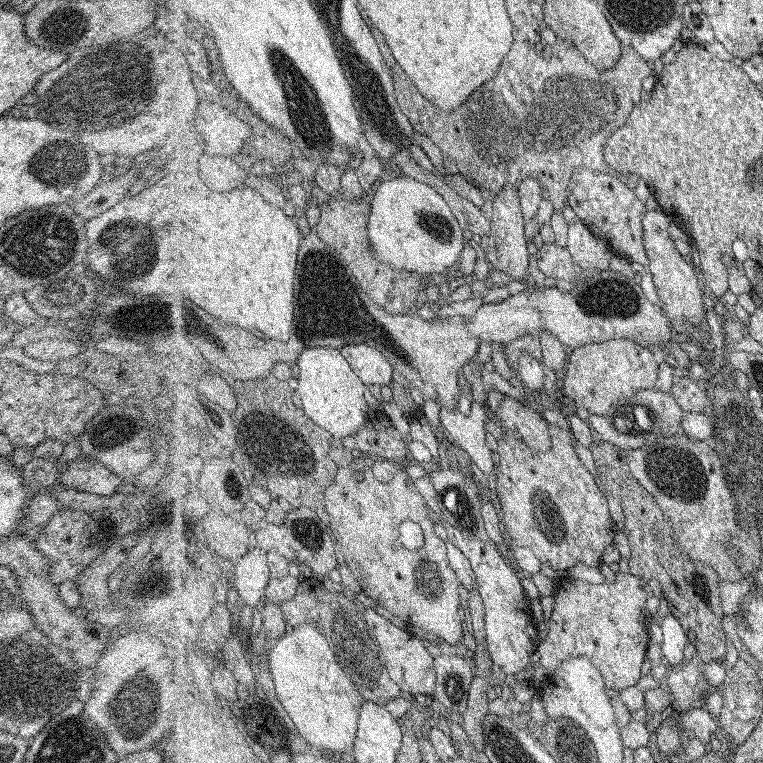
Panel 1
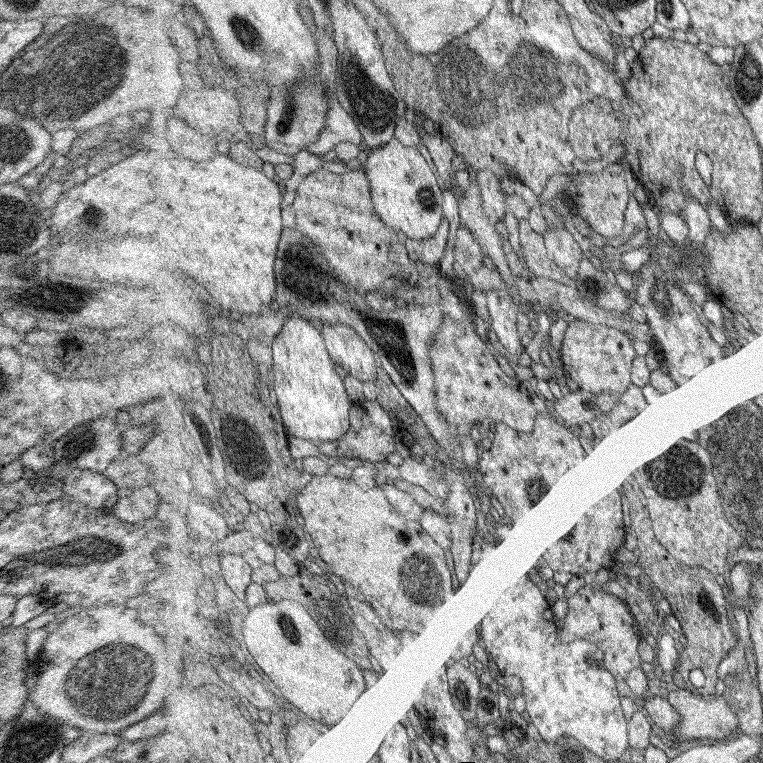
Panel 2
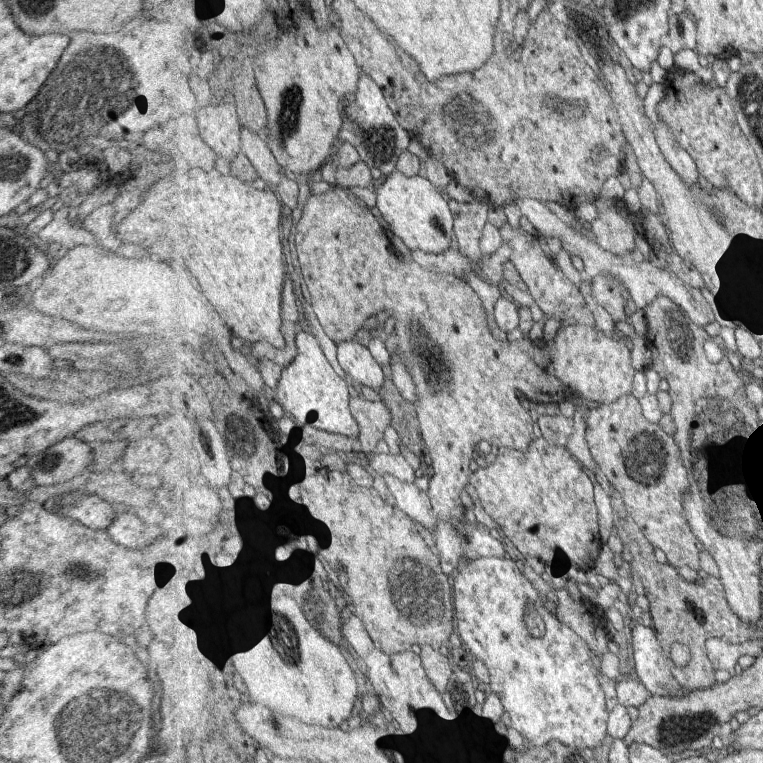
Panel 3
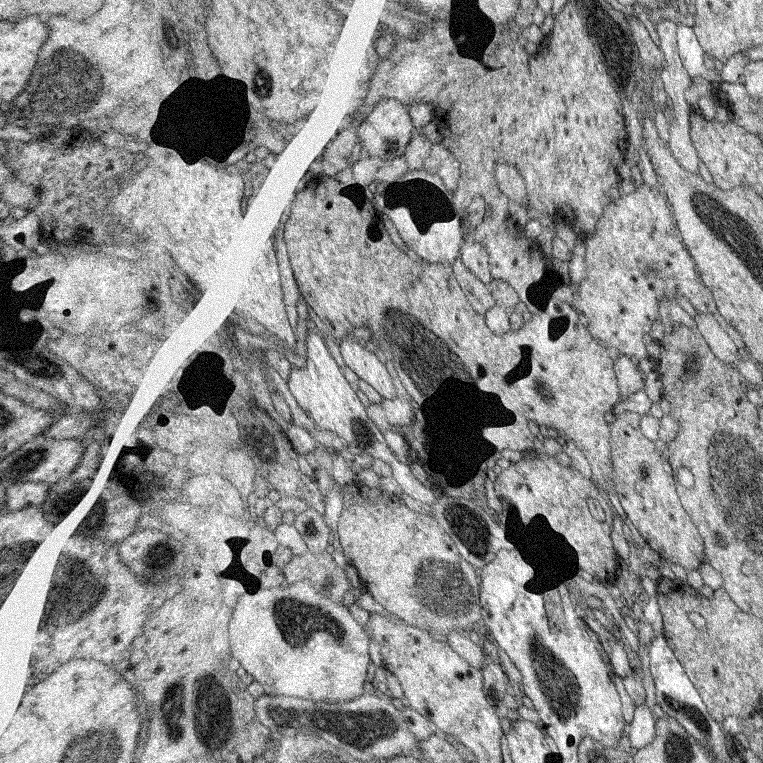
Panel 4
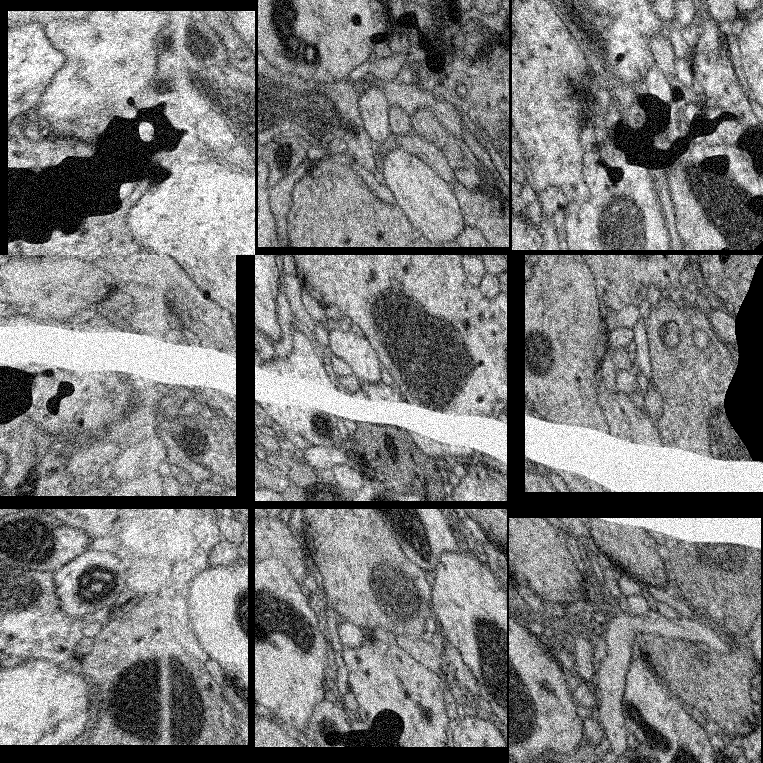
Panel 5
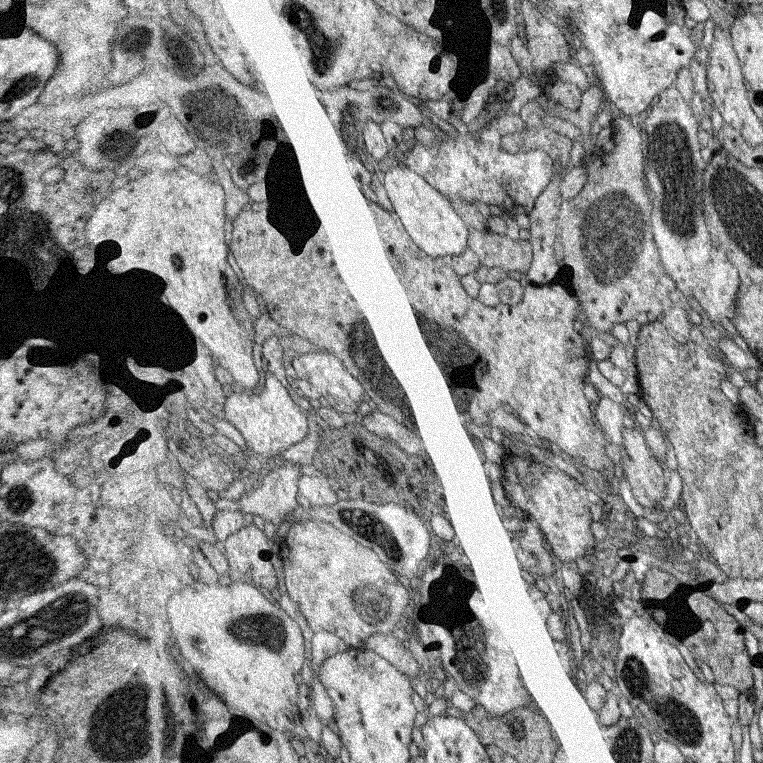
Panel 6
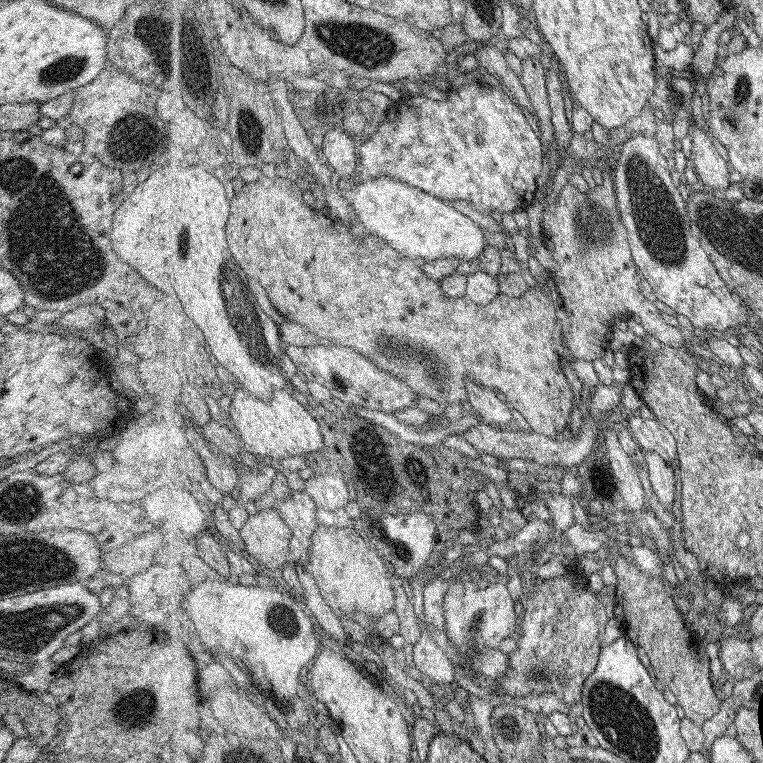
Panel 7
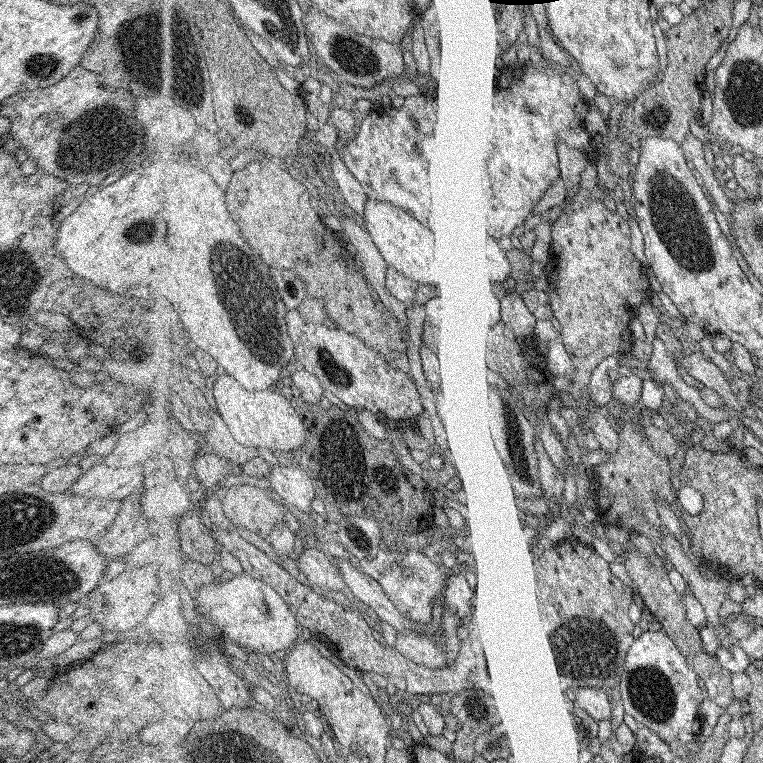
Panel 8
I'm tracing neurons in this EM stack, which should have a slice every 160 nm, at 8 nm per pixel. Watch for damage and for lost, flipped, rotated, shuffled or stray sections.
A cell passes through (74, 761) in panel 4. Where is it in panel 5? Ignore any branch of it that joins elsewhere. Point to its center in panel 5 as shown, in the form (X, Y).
(24, 710)

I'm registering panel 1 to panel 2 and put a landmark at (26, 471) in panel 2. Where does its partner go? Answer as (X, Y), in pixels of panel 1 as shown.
(27, 482)

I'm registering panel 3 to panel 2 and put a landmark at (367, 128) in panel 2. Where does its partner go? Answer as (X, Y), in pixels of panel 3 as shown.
(375, 156)

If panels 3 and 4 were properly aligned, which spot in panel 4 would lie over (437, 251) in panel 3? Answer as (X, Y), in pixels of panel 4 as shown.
(436, 259)

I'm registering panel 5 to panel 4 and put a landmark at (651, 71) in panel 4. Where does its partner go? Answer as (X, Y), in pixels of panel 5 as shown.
(648, 43)

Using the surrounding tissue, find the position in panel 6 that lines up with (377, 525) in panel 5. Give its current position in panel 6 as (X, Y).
(363, 544)

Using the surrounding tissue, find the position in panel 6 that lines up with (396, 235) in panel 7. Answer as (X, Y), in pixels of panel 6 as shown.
(419, 237)

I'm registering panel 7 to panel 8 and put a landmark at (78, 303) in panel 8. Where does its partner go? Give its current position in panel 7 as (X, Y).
(108, 302)

